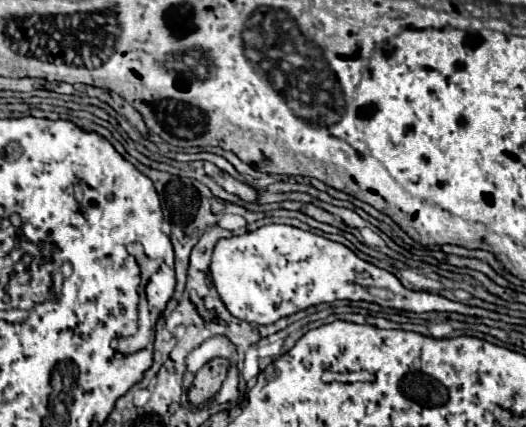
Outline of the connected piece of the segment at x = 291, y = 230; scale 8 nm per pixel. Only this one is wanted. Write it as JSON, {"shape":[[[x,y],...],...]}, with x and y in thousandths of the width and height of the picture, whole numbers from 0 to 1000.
{"shape":[[[515,522],[462,550],[416,560],[405,583],[397,639],[435,733],[485,761],[523,756],[527,747],[591,714],[633,710],[641,700],[705,705],[724,719],[751,719],[785,733],[865,728],[876,738],[941,747],[937,728],[880,714],[831,686],[770,677],[747,639],[683,607],[656,574],[553,527]]]}

